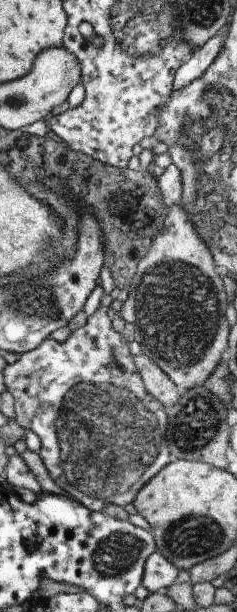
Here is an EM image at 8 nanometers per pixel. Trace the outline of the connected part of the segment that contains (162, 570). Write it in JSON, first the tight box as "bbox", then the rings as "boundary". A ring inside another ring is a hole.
{"bbox":[141,551,177,593],"boundary":[[[154,551],[143,564],[141,584],[149,593],[163,592],[177,580],[177,568]]]}

